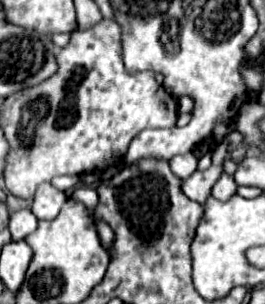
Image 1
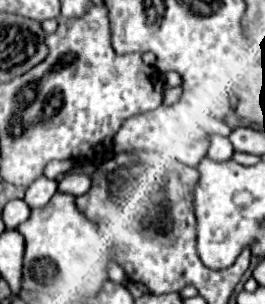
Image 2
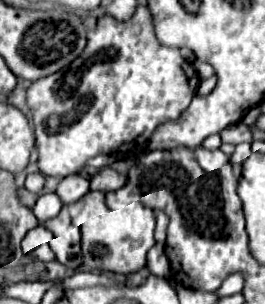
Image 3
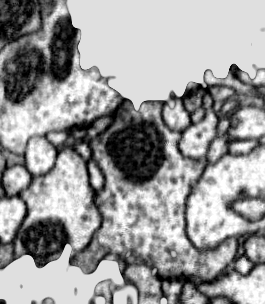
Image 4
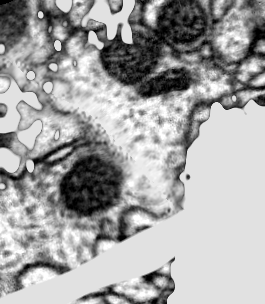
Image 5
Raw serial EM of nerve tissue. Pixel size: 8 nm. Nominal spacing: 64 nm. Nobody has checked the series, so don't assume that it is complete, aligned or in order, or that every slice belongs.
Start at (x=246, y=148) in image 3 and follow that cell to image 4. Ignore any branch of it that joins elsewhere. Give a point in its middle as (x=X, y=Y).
(x=219, y=147)

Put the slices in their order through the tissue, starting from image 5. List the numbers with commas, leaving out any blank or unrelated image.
5, 4, 1, 2, 3

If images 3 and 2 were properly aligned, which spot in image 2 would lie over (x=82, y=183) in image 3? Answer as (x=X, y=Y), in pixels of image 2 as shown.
(x=51, y=188)

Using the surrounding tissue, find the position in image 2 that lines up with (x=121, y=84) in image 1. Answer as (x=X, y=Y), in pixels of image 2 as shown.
(x=106, y=68)

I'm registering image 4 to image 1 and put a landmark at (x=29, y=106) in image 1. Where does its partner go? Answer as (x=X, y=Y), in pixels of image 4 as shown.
(x=21, y=62)

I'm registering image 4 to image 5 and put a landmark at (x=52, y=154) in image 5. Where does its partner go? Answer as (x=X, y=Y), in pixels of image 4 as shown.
(x=90, y=176)

